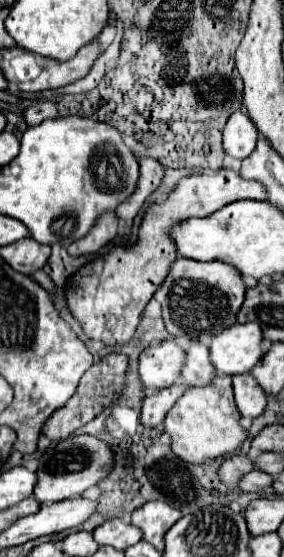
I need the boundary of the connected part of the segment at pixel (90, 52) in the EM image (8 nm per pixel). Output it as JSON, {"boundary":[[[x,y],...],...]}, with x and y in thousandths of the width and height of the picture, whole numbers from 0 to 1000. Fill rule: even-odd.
{"boundary":[[[345,70],[324,74],[317,81],[296,81],[254,106],[211,113],[211,110],[183,110],[169,102],[141,102],[134,106],[134,120],[141,120],[141,135],[120,145],[56,145],[70,163],[99,163],[99,167],[127,167],[127,163],[155,163],[155,160],[204,160],[225,156],[239,149],[261,149],[275,142],[289,142],[324,113],[345,102]]]}

